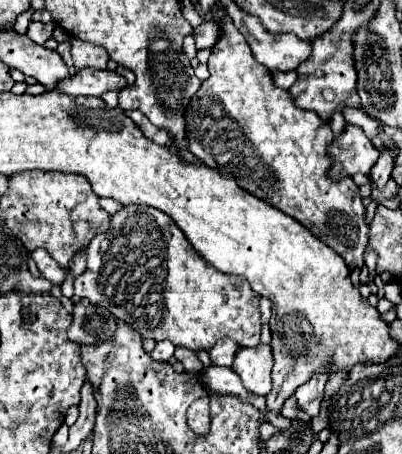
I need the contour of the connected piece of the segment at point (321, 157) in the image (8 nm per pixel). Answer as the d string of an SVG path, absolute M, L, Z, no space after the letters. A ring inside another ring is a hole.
M229 17L221 21L221 35L212 48L207 64L209 79L201 83L201 91L195 93L185 113L187 149L207 167L217 169L225 177L235 179L239 187L243 187L245 191L261 197L263 201L297 219L325 245L337 251L347 261L347 267L351 271L361 269L363 253L369 245L365 205L361 203L359 189L351 177L343 177L339 181L329 177L333 159L329 157L327 147L333 141L333 131L327 125L327 121L323 121L315 111L295 107L291 95L273 85L271 73L263 65L255 63L251 47L243 39L243 35L235 31L235 25Z

